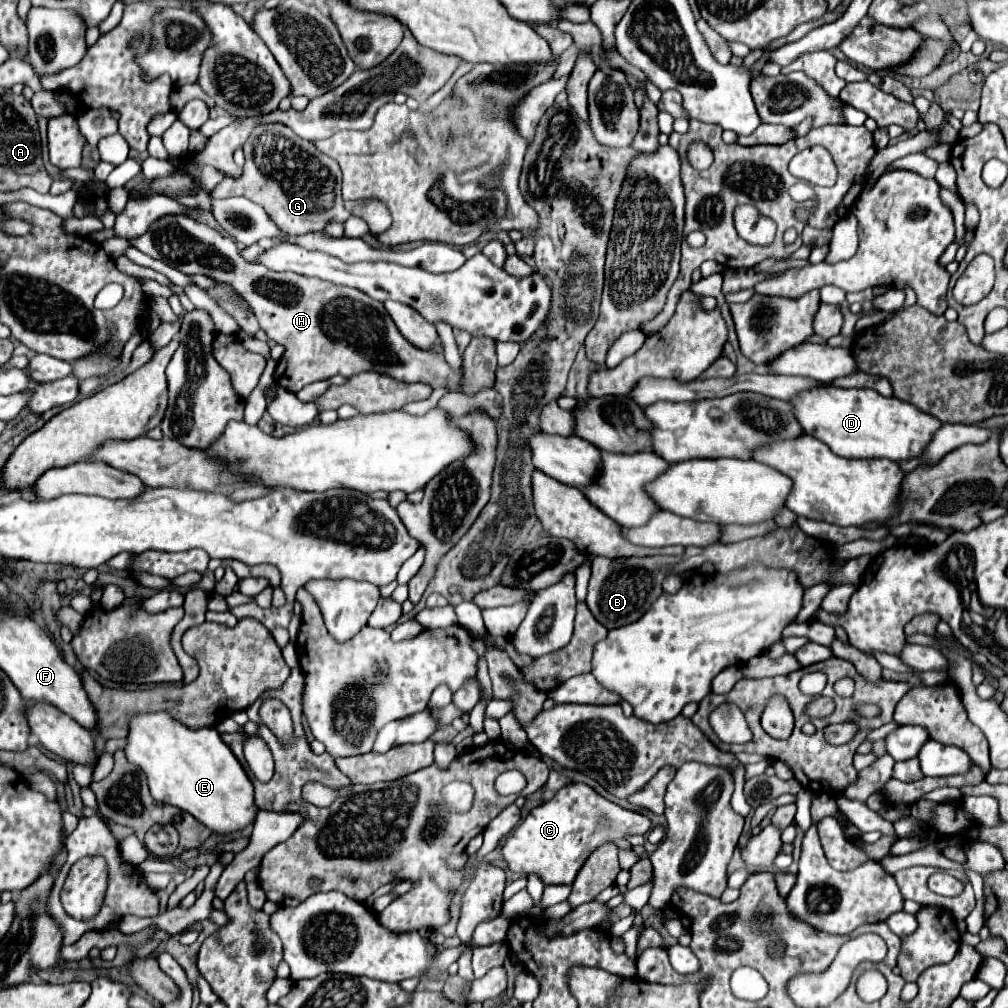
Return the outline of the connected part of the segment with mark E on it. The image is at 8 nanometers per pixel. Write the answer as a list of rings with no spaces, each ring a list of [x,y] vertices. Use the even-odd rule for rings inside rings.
[[[153,712],[153,714],[141,714],[131,720],[129,728],[129,744],[125,748],[125,754],[129,762],[137,764],[149,780],[149,788],[155,800],[167,802],[171,806],[177,806],[185,812],[189,812],[193,818],[197,818],[203,826],[207,826],[213,834],[225,836],[233,832],[241,832],[249,824],[255,822],[255,816],[259,808],[255,806],[255,792],[249,776],[245,774],[243,766],[235,758],[235,754],[221,742],[221,736],[215,728],[197,728],[191,730],[183,726],[181,722],[173,720],[165,712]]]

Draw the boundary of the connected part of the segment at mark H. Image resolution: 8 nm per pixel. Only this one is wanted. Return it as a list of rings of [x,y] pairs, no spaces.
[[[189,216],[159,218],[131,246],[183,274],[205,274],[231,284],[249,302],[261,330],[285,346],[281,358],[285,362],[285,378],[281,378],[279,362],[275,380],[291,392],[299,392],[305,384],[327,380],[335,374],[351,378],[359,372],[377,372],[399,382],[423,382],[433,390],[447,388],[449,392],[457,392],[463,388],[463,368],[453,370],[443,354],[429,354],[409,344],[387,314],[383,302],[369,298],[357,288],[335,286],[333,282],[297,272],[275,272],[261,264],[251,264],[243,260],[229,236],[221,236]]]

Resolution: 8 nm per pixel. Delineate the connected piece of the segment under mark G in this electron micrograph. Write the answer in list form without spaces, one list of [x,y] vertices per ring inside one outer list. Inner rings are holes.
[[[283,124],[255,126],[245,146],[243,176],[239,180],[225,178],[213,190],[215,198],[245,196],[263,206],[267,216],[283,234],[303,236],[319,232],[327,222],[345,222],[351,212],[345,210],[341,198],[341,168],[337,162],[317,150],[309,140],[299,138]]]

